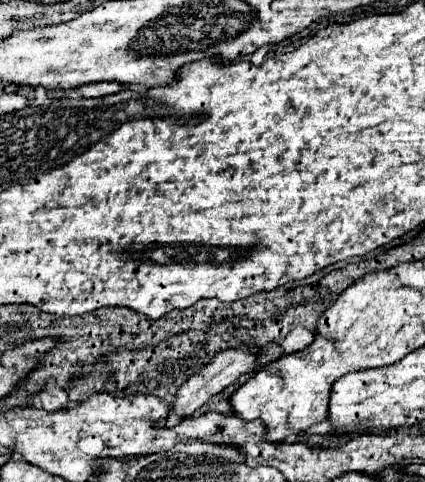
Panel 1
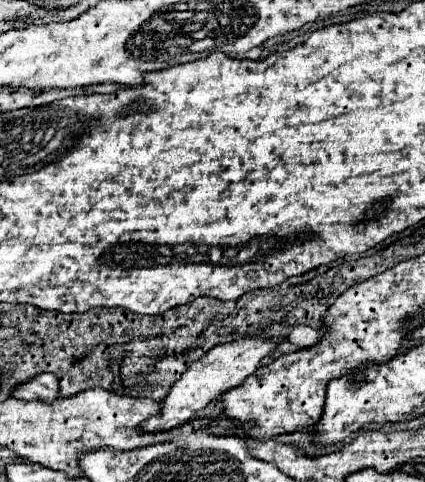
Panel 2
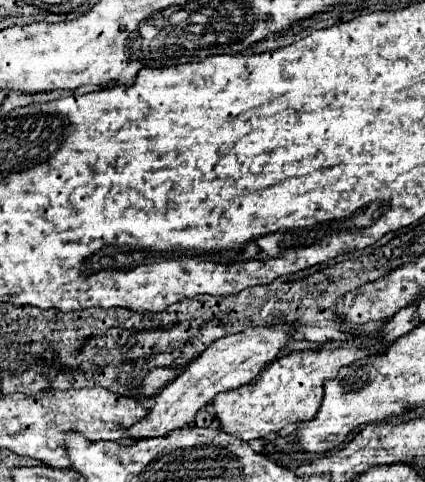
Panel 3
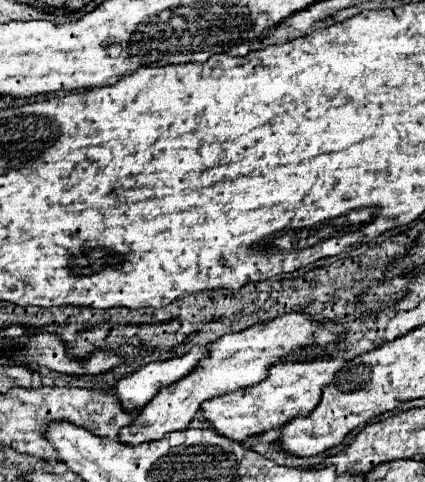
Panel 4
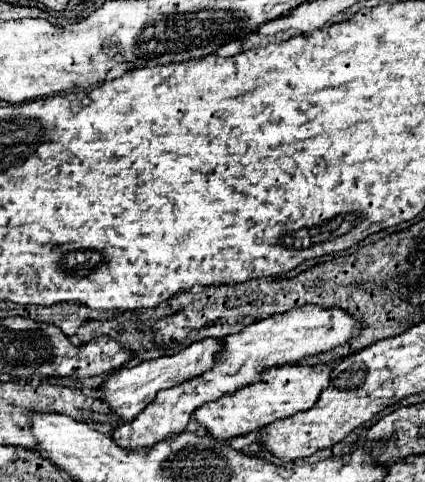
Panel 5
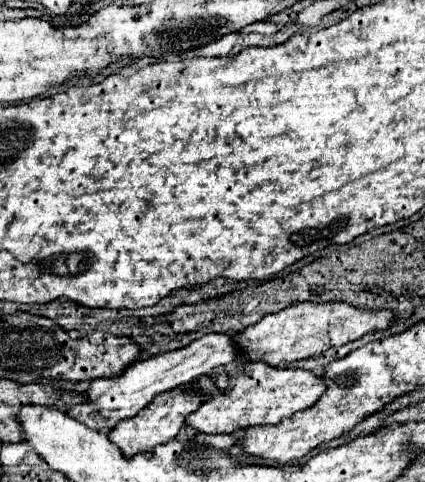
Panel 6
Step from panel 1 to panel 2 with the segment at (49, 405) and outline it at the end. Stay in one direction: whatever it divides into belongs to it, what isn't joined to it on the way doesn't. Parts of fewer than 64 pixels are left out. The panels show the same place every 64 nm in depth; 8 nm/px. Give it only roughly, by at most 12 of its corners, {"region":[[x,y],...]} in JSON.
{"region":[[40,374],[18,386],[12,396],[22,400],[60,398],[58,378]]}

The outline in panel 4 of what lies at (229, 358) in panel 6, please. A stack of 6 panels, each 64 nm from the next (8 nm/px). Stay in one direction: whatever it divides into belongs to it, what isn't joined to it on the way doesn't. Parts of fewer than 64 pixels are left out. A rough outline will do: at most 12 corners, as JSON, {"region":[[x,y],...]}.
{"region":[[208,354],[152,362],[122,378],[114,394],[130,412],[142,410],[160,388],[194,370]]}

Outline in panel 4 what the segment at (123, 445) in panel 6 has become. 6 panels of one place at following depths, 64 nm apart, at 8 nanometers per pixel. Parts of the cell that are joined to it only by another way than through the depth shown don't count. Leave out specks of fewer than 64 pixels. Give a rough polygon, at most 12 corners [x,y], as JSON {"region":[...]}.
{"region":[[290,312],[208,344],[192,376],[130,426],[136,446],[184,430],[202,402],[258,384],[272,364],[344,338]]}

